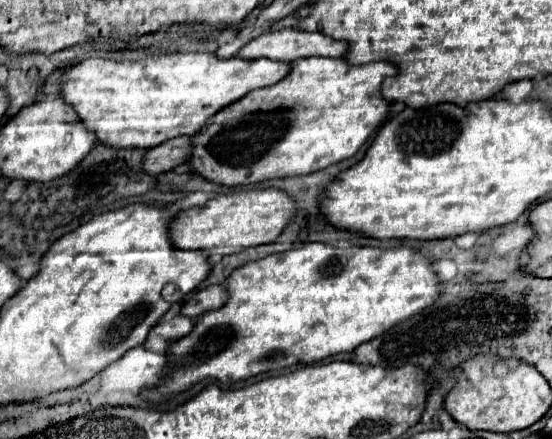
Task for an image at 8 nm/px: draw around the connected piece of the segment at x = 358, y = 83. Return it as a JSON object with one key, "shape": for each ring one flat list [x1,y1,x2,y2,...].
{"shape":[[306,57,306,59,296,59,292,63,292,71,282,79,278,81,276,85,270,85,270,87,262,87,262,89,256,89,252,93,248,93,244,99,224,107,222,111,218,111,214,115,214,119,210,119,210,123,206,123,202,127,202,131,198,135,194,135,194,153,192,153,192,159,190,159,190,165,196,173,200,173,202,177,206,177,208,181,214,181,214,183,220,183,220,185,228,185,228,187,236,187,236,185,252,185,252,183,260,183,260,181,266,181,266,179,276,179,276,177,292,177,292,175,308,175,308,173,314,173,314,171,320,171,328,165,334,165,334,163,340,163,352,155,358,153,358,149,370,139,370,135,374,135,382,123,386,121,388,117,388,111,390,111,390,103,382,97,382,81,390,75,396,75,396,65,392,65,390,61,374,61,374,63,366,63,366,65,350,65,344,57]]}

